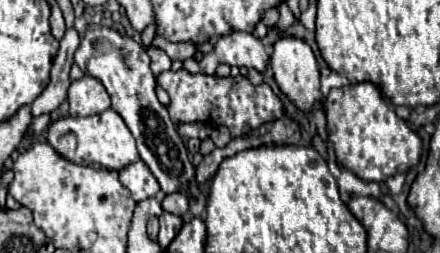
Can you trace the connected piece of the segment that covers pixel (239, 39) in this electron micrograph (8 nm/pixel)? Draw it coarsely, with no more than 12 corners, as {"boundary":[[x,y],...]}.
{"boundary":[[251,33],[221,37],[215,53],[227,65],[265,73],[269,55]]}

